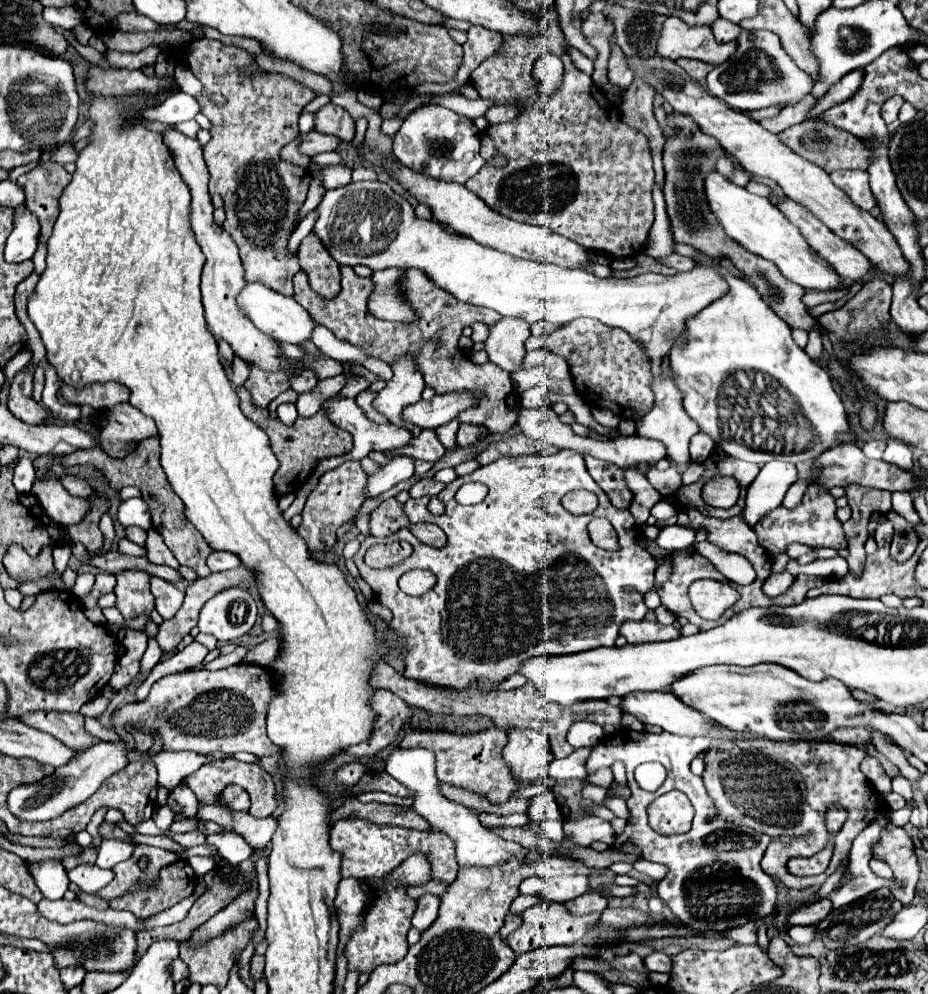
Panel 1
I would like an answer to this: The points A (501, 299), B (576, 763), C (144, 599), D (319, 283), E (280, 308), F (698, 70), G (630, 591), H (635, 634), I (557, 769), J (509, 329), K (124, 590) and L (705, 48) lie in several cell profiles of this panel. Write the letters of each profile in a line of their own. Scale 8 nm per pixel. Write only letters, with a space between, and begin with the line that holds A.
A
B I
C K
D
E
F
G
H
J
L

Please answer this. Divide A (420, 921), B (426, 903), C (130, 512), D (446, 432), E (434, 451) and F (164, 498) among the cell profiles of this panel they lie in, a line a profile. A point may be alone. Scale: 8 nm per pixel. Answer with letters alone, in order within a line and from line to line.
A B
C
D
E
F

